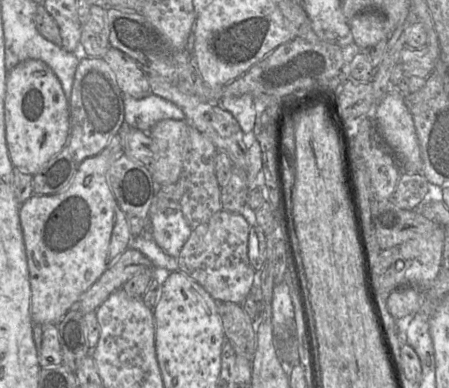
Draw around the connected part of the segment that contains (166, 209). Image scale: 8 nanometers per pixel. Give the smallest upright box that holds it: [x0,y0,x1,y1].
[150,200,192,258]

